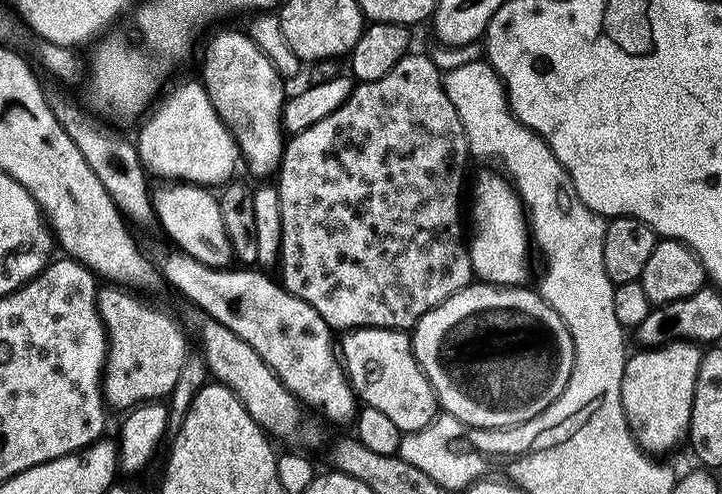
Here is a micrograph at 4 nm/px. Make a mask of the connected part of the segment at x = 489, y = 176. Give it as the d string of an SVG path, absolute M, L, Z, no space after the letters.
M484 172L476 184L476 205L470 212L470 224L476 227L476 233L470 236L472 254L472 270L477 277L485 280L485 285L501 288L524 286L528 281L528 244L530 248L530 221L526 215L524 204L516 195L516 189L503 175L495 176L492 172Z

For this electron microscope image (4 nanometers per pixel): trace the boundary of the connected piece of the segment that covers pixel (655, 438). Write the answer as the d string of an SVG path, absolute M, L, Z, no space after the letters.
M673 342L662 348L637 351L636 357L628 360L622 378L622 406L630 430L641 448L649 454L672 452L680 443L688 440L690 418L694 414L694 390L698 382L698 366L702 366L704 352L695 344Z

